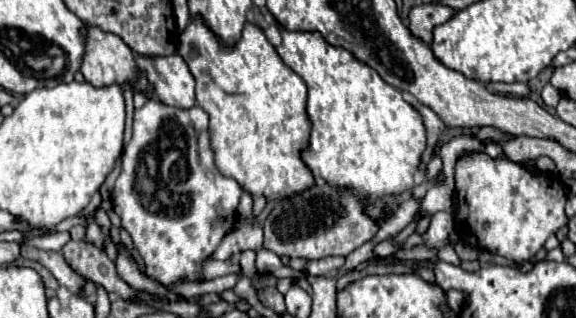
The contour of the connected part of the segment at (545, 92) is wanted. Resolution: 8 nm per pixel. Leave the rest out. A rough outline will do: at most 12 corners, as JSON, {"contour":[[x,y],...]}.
{"contour":[[548,83],[542,89],[542,101],[556,107],[560,93]]}

